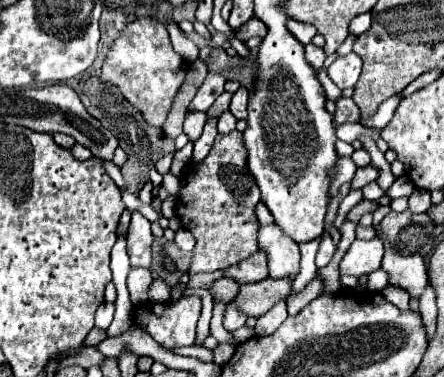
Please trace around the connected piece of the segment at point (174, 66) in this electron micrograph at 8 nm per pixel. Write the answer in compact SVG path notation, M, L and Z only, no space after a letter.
M146 16L130 22L114 40L102 64L100 82L116 86L124 100L130 102L150 126L162 128L176 100L176 94L184 84L188 68L190 62L186 62L184 58L180 58L180 54L174 52L164 24L152 16Z

